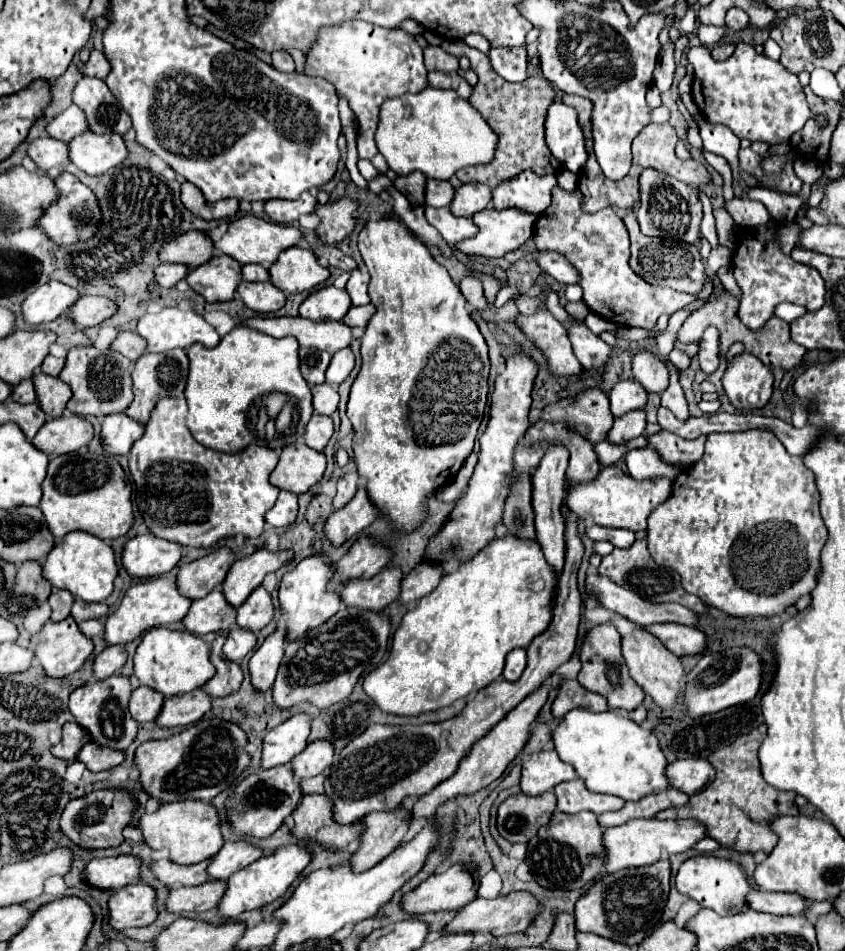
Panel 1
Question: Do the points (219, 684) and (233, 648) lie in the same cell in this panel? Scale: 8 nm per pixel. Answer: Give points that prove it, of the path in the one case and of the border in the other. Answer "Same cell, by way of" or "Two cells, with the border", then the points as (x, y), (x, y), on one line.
Two cells, with the border (225, 634), (226, 642), (223, 644), (222, 647), (224, 657), (227, 660), (231, 660), (231, 662), (239, 663)

